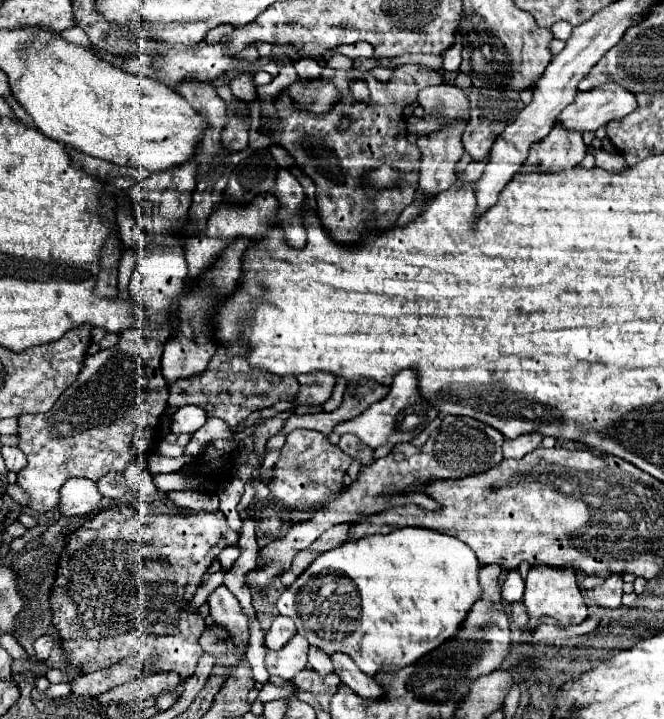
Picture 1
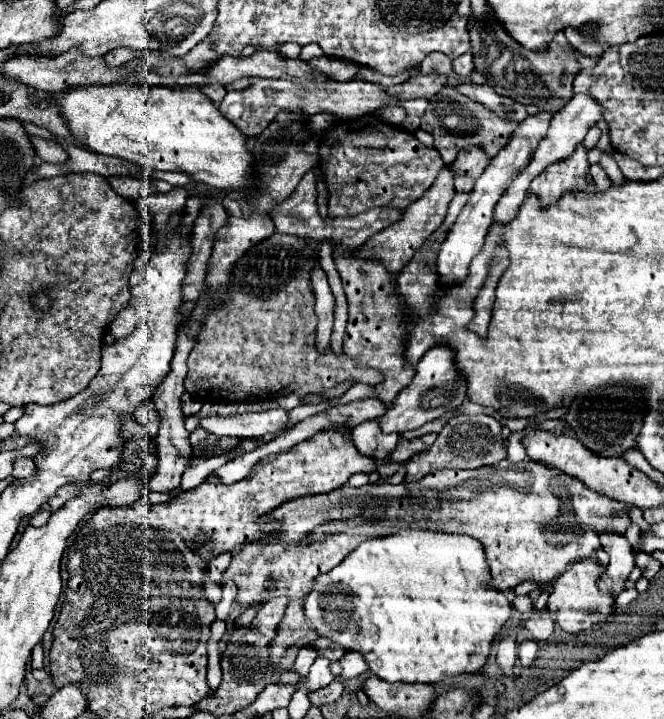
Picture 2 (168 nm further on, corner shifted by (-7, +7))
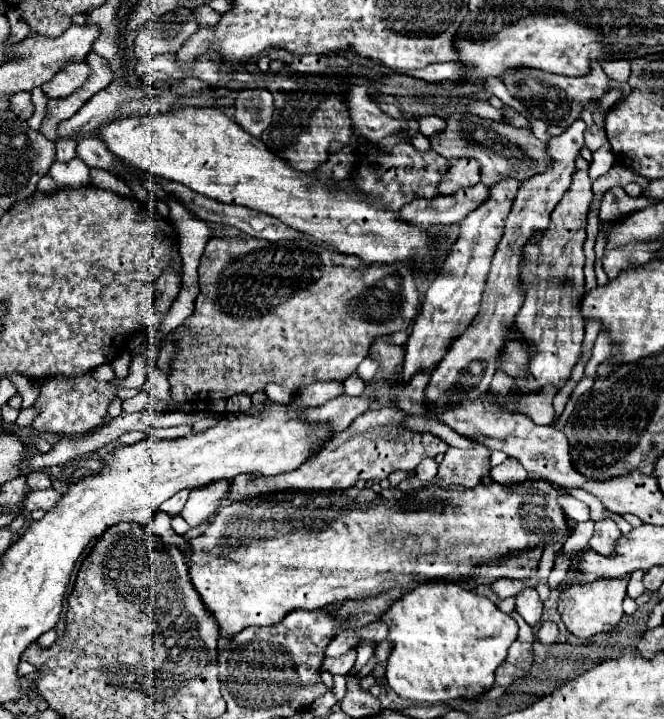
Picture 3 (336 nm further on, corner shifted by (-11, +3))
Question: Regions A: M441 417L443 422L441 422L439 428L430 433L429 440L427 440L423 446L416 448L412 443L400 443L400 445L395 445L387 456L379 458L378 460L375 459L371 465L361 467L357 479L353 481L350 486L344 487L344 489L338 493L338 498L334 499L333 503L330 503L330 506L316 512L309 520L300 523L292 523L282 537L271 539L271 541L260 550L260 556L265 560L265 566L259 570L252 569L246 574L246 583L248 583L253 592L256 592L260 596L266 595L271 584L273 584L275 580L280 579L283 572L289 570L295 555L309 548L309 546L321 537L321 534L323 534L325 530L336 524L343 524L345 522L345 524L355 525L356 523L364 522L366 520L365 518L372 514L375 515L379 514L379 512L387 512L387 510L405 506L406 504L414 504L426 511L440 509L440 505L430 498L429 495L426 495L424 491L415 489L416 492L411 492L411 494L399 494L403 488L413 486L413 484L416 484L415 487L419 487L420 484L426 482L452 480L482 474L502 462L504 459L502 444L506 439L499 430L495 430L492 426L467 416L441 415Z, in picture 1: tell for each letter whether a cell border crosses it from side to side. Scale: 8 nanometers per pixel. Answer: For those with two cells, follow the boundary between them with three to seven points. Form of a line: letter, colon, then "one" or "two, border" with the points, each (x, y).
A: one

